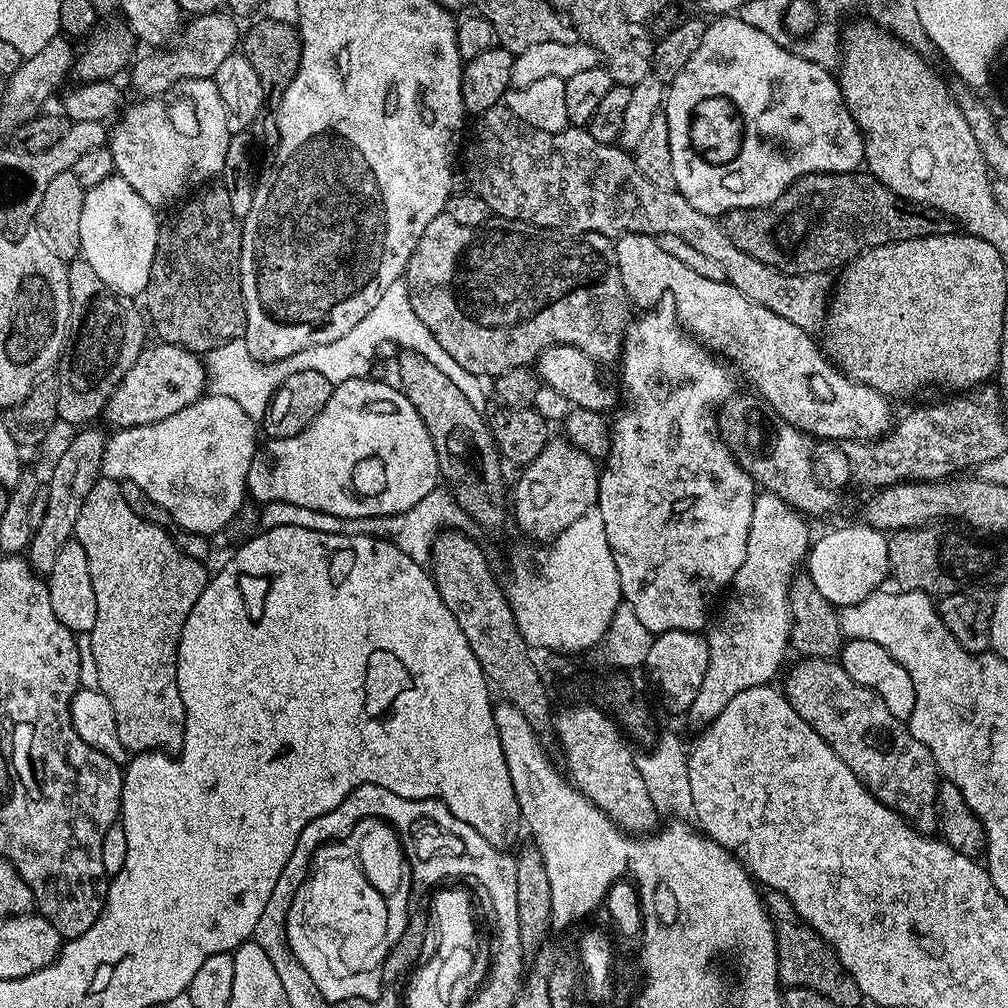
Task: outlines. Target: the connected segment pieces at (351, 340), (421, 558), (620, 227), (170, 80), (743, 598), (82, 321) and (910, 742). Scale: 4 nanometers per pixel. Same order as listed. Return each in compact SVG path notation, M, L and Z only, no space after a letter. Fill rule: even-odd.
M403 279L396 280L394 286L390 286L390 290L382 294L382 298L378 298L378 306L374 306L374 310L370 310L370 314L366 314L366 318L362 318L358 326L353 326L349 332L342 334L342 338L337 338L335 342L315 344L304 350L304 356L296 360L296 368L323 374L334 386L350 382L354 378L365 378L371 373L368 372L372 368L371 356L374 356L380 344L387 340L394 342L401 349L409 348L422 354L426 362L434 362L434 366L438 366L438 370L442 370L442 374L446 374L446 378L450 378L450 382L454 382L454 386L458 386L458 390L462 390L462 394L470 398L475 408L486 408L485 381L470 374L470 370L462 370L462 366L458 366L458 362L454 362L454 358L450 358L450 354L442 350L438 338L434 338L422 318L418 318L412 305L412 297L408 295L408 285Z
M437 490L426 494L418 506L406 510L402 514L393 516L371 516L361 520L347 520L334 514L326 514L318 510L312 510L306 506L296 506L294 502L282 502L281 500L270 500L263 505L260 512L261 529L277 528L278 526L302 526L306 530L318 530L326 534L338 534L339 532L351 532L353 534L363 534L365 536L379 536L388 540L398 550L410 554L414 562L422 565L429 563L432 555L432 542L438 533L452 520L452 508L454 512L454 500L447 491Z
M497 106L479 113L475 117L476 125L472 128L472 141L463 149L464 180L467 191L474 193L486 202L489 213L505 220L521 220L523 224L537 228L551 228L565 232L593 232L619 238L626 234L642 234L643 236L660 237L662 234L675 234L683 238L689 246L695 246L701 254L707 254L719 262L724 271L724 279L742 290L746 298L766 306L766 310L774 310L774 314L782 314L786 322L794 322L802 330L816 334L824 327L830 293L834 288L831 275L791 276L779 272L766 262L758 262L750 254L738 250L734 242L724 232L721 221L715 216L702 214L680 192L672 188L659 188L650 182L638 170L635 159L625 149L616 144L594 142L594 138L583 127L569 126L561 132L534 130L534 126L526 126L522 118L503 106Z
M224 12L199 13L195 15L189 25L181 29L175 42L165 50L154 50L154 52L142 59L140 57L131 65L130 80L135 90L144 98L156 98L173 85L193 78L215 77L218 67L222 66L226 58L232 56L238 48L240 33L238 26L230 22Z
M761 491L757 495L754 514L750 518L750 538L746 538L746 558L742 558L742 566L738 566L738 574L730 585L732 597L729 598L724 613L717 618L716 625L714 620L706 632L709 642L709 666L690 709L690 717L692 716L693 722L700 724L699 726L706 726L714 718L718 718L718 714L726 710L726 702L742 694L742 690L750 690L763 684L771 685L775 681L772 679L775 678L776 671L777 676L781 671L780 663L783 662L784 655L790 652L792 639L792 615L788 601L790 586L799 569L796 567L805 563L810 547L807 523L809 524L809 521L801 513L775 492Z
M77 258L68 264L68 281L70 282L70 302L72 303L72 314L70 323L70 335L66 340L65 347L59 361L58 373L58 410L57 417L61 421L75 426L88 426L93 423L95 416L103 413L106 402L114 394L118 382L134 366L138 354L144 351L144 328L146 332L146 316L138 307L137 301L130 296L124 296L116 292L98 273L90 267L90 262L83 258Z
M800 658L797 661L788 673L783 673L782 691L790 706L794 706L798 718L805 720L832 747L834 754L850 766L852 773L864 783L870 794L874 794L874 798L881 800L887 808L895 808L913 828L925 834L935 833L938 828L940 784L936 763L927 746L914 738L905 721L890 714L890 709L878 693L855 684L835 659Z

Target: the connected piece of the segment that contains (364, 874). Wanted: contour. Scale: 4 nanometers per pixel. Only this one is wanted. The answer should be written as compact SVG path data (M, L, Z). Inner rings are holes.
M374 818L364 819L356 824L355 829L351 831L346 841L329 841L315 852L307 877L304 879L302 886L299 887L298 892L294 896L294 902L291 903L290 910L287 912L287 940L290 942L295 957L301 962L302 968L306 970L310 978L313 978L319 992L333 1004L340 1003L344 996L354 996L354 994L376 996L376 992L378 992L380 960L386 954L388 946L396 940L396 936L402 930L402 922L404 922L404 915L406 915L404 904L411 904L411 902L404 902L404 900L410 900L406 896L406 888L412 888L412 886L404 884L406 882L406 868L404 868L404 865L407 862L408 859L404 853L399 833L387 821Z

